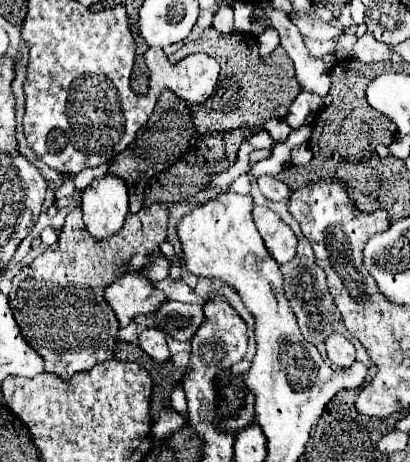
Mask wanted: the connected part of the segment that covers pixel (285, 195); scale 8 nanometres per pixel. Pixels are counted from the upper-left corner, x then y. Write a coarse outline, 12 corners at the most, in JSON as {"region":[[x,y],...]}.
{"region":[[261,175],[257,187],[271,201],[289,201],[291,187],[271,175]]}

